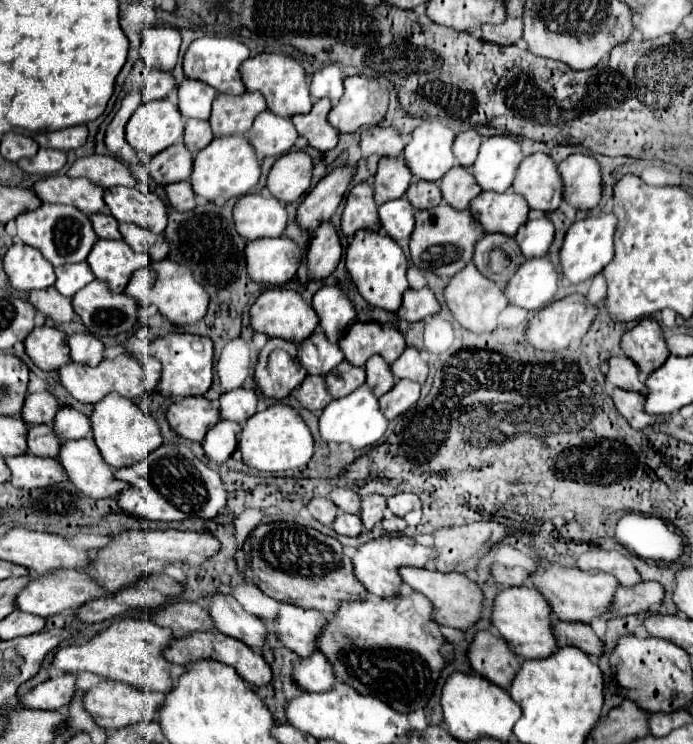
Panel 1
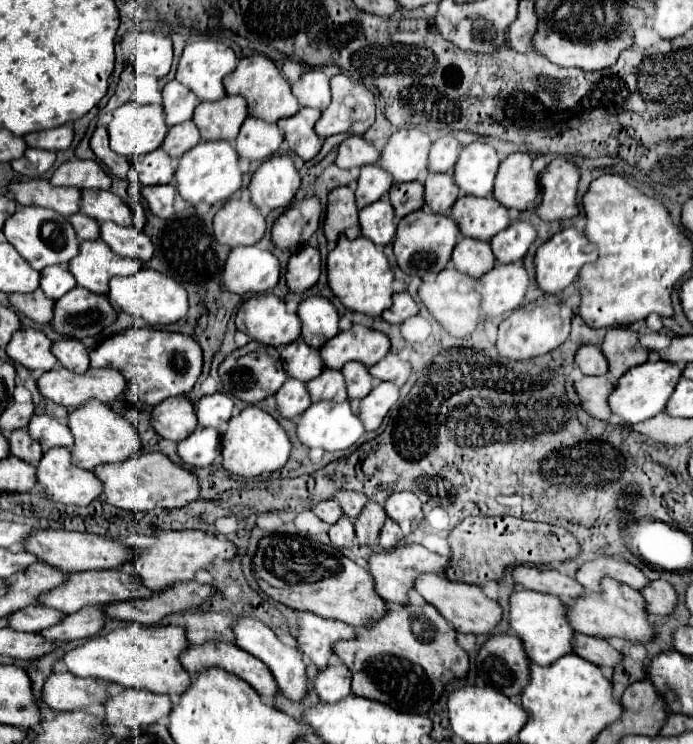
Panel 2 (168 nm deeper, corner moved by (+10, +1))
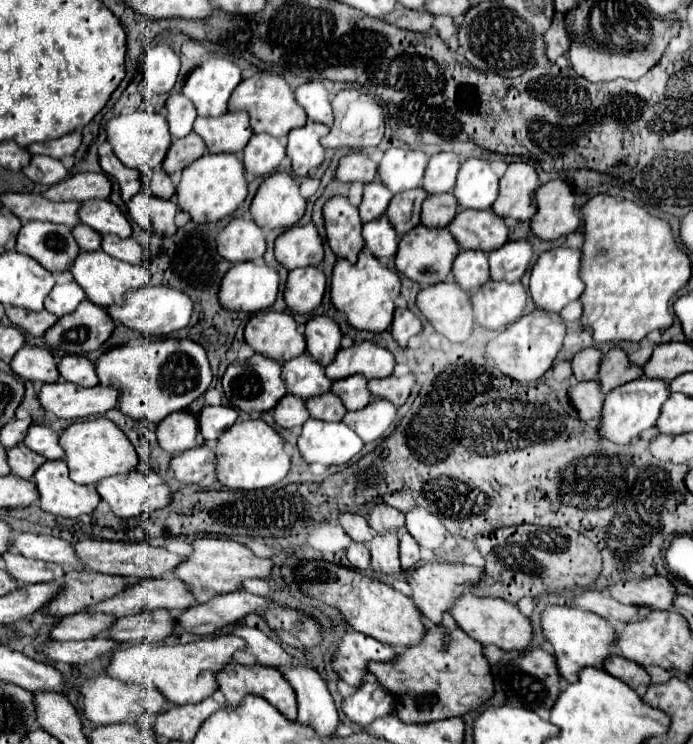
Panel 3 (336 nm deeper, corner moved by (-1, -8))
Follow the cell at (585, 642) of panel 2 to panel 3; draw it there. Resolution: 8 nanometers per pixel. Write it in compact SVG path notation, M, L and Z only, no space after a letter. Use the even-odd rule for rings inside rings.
M613 654L613 656L607 658L605 670L611 676L625 682L627 686L631 686L631 688L637 688L641 684L645 684L645 686L651 684L651 676L645 672L645 668L641 664L637 664L633 660L627 660L627 658L619 656L619 654Z

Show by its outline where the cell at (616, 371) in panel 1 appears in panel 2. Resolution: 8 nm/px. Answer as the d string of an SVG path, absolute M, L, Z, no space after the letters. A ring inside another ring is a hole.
M582 345L576 353L576 363L584 375L606 375L608 373L608 361L602 349L594 345Z

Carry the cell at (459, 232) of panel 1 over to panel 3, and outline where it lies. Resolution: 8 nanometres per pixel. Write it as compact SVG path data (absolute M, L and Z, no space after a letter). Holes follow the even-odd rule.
M419 224L401 238L397 254L395 254L395 268L401 274L405 274L409 280L413 280L425 288L425 286L449 280L451 266L453 266L453 260L457 254L459 254L459 244L451 236L449 228L427 228L423 224Z

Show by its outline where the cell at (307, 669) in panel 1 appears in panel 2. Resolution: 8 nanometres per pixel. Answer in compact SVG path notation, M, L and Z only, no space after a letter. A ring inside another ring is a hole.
M332 663L326 669L320 669L312 683L314 683L314 689L322 701L336 703L352 693L350 681L352 681L352 673L344 665Z

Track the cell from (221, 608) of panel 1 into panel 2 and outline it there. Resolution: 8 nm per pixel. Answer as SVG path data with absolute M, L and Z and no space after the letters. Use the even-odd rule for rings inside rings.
M236 617L232 631L234 631L236 645L240 645L244 651L248 651L250 655L258 657L262 663L268 665L278 687L286 697L290 697L292 701L300 701L306 695L306 665L302 661L302 653L296 647L282 645L270 627L266 627L262 621L252 617Z

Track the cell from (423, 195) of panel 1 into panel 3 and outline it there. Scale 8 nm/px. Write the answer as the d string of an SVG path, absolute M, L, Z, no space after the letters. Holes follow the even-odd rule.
M413 188L393 196L391 204L387 206L387 216L397 236L403 236L405 232L409 232L419 224L419 212L425 198L427 198L427 192L423 188Z

